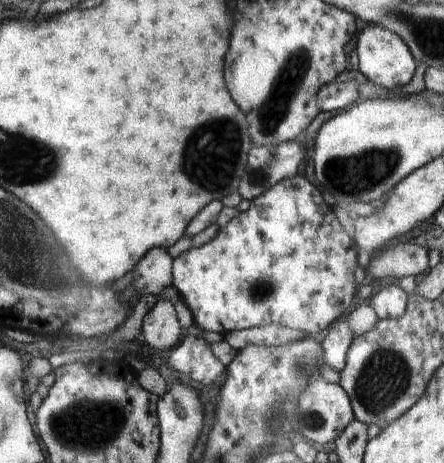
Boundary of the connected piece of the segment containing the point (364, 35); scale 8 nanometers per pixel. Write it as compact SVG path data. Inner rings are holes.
M366 26L359 35L356 45L361 73L368 81L383 86L385 89L410 84L417 67L415 58L400 36L382 26Z

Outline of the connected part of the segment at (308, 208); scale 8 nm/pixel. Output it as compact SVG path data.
M294 175L282 182L278 182L263 192L258 198L251 200L250 207L245 212L237 213L224 228L218 229L216 236L203 246L191 247L186 252L173 259L173 286L182 302L190 308L195 326L202 331L216 332L216 334L226 334L232 330L242 330L253 326L266 326L266 324L281 324L306 332L308 335L322 332L334 320L344 314L352 301L356 301L358 282L354 279L354 271L358 268L357 246L353 238L346 233L346 230L338 222L338 215L334 213L334 207L328 205L322 198L322 194L314 183L302 175Z

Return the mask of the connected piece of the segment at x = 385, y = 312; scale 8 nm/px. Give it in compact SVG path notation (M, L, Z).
M397 283L377 287L371 297L370 307L376 312L378 321L400 318L406 310L409 298Z

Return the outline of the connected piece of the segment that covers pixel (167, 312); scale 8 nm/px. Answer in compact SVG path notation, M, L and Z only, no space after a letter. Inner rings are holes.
M158 298L152 310L140 321L139 333L145 335L145 343L152 348L168 352L179 342L180 328L173 302Z

